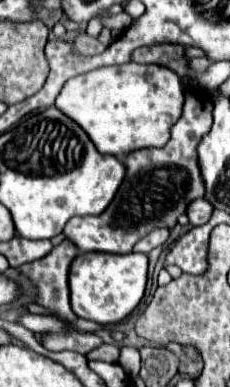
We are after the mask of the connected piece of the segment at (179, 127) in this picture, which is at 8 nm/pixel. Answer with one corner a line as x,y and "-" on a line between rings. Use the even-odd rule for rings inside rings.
185,89
183,115
171,129
171,139
163,147
139,149
125,157
125,179
115,193
115,201
99,217
73,217
63,235
77,245
79,251
131,253
133,245
151,229
175,227
191,201
205,195
203,177
199,175
197,145
211,129
213,99
207,91
-
177,185
177,189
175,189

